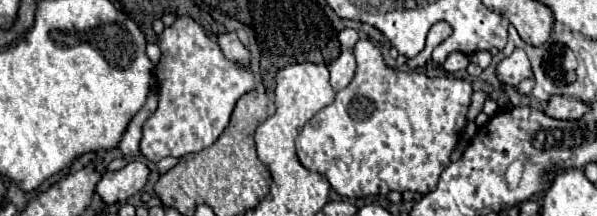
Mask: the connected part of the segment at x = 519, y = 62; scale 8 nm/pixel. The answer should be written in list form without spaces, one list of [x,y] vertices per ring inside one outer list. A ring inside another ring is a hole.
[[[523,48],[513,50],[513,54],[497,66],[497,76],[509,86],[517,86],[521,80],[533,78],[533,68],[525,50]]]

